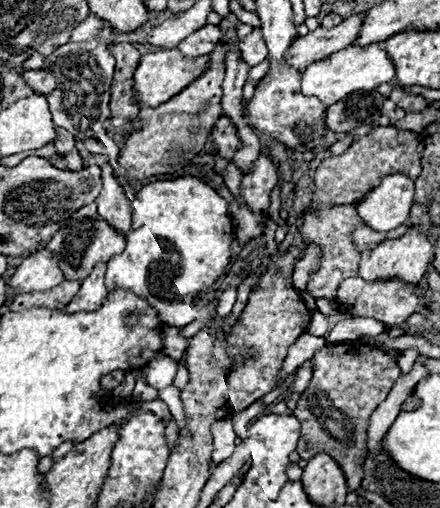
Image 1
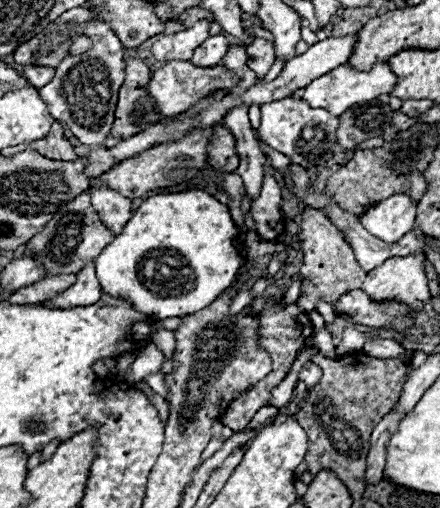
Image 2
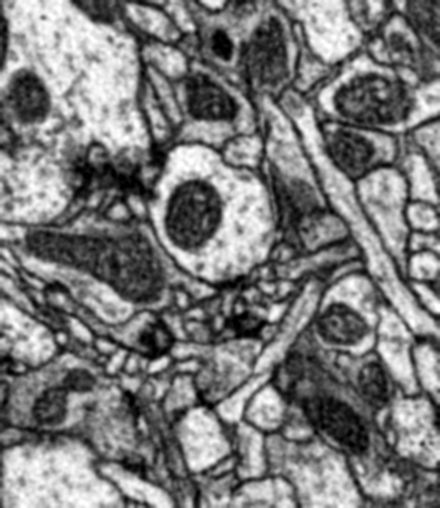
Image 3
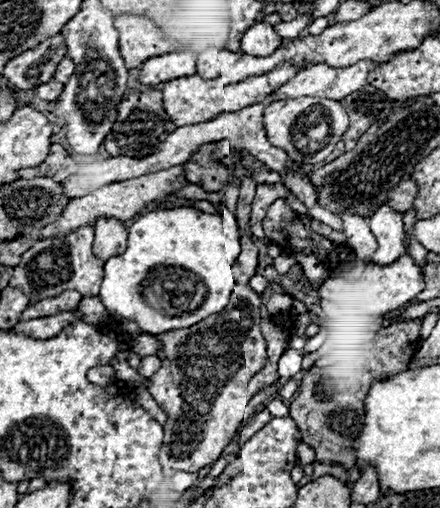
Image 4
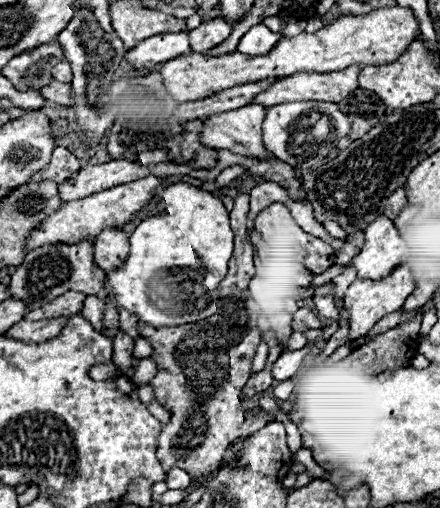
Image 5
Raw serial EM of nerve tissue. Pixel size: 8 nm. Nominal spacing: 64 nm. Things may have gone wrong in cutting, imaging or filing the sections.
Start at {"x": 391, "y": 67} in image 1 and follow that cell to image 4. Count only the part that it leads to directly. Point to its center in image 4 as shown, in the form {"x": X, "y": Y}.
{"x": 320, "y": 82}

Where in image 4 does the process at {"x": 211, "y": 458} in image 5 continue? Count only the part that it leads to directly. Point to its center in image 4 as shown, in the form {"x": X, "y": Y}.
{"x": 211, "y": 373}

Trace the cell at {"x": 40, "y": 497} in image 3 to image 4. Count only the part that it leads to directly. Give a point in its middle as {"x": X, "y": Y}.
{"x": 437, "y": 428}

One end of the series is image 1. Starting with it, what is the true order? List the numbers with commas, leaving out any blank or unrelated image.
1, 2, 3, 4, 5

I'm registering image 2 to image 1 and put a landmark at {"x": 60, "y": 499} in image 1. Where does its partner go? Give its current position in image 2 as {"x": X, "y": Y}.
{"x": 54, "y": 488}

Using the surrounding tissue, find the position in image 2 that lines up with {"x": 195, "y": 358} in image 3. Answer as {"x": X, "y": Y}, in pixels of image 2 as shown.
{"x": 312, "y": 288}

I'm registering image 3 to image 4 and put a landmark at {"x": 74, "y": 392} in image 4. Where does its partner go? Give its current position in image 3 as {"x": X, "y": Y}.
{"x": 79, "y": 129}

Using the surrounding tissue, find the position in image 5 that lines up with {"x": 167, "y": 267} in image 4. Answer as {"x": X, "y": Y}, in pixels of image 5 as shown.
{"x": 170, "y": 266}

